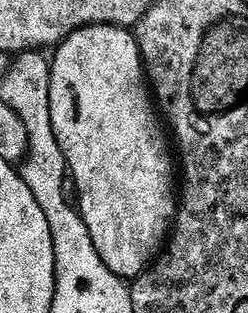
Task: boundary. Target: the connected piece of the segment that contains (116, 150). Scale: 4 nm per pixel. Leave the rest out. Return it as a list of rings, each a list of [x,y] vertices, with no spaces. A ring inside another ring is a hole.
[[[87,26],[83,30],[73,31],[64,42],[60,42],[54,54],[55,58],[52,57],[50,59],[51,87],[49,88],[49,108],[51,109],[51,119],[53,120],[53,132],[57,136],[57,144],[67,161],[73,190],[75,186],[76,192],[79,193],[79,202],[77,198],[79,215],[83,217],[85,228],[89,228],[89,236],[101,256],[104,267],[109,268],[109,272],[113,272],[121,279],[134,280],[151,265],[153,259],[160,253],[161,247],[168,241],[169,231],[173,226],[172,219],[174,219],[177,213],[177,174],[176,171],[175,174],[171,171],[173,150],[169,145],[168,135],[161,125],[160,115],[153,105],[153,98],[149,93],[148,83],[145,81],[145,67],[142,58],[139,57],[139,43],[136,35],[130,29],[121,26]]]

